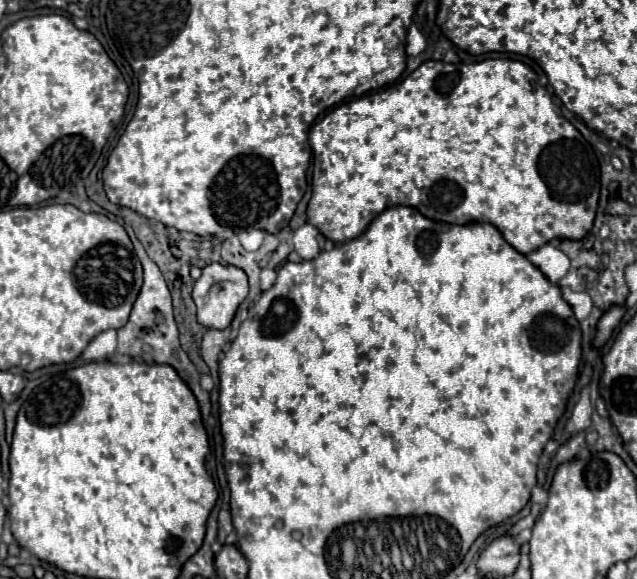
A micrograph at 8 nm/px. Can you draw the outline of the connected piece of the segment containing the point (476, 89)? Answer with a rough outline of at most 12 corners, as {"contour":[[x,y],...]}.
{"contour":[[425,61],[311,127],[307,223],[583,239],[599,163],[521,61]]}

